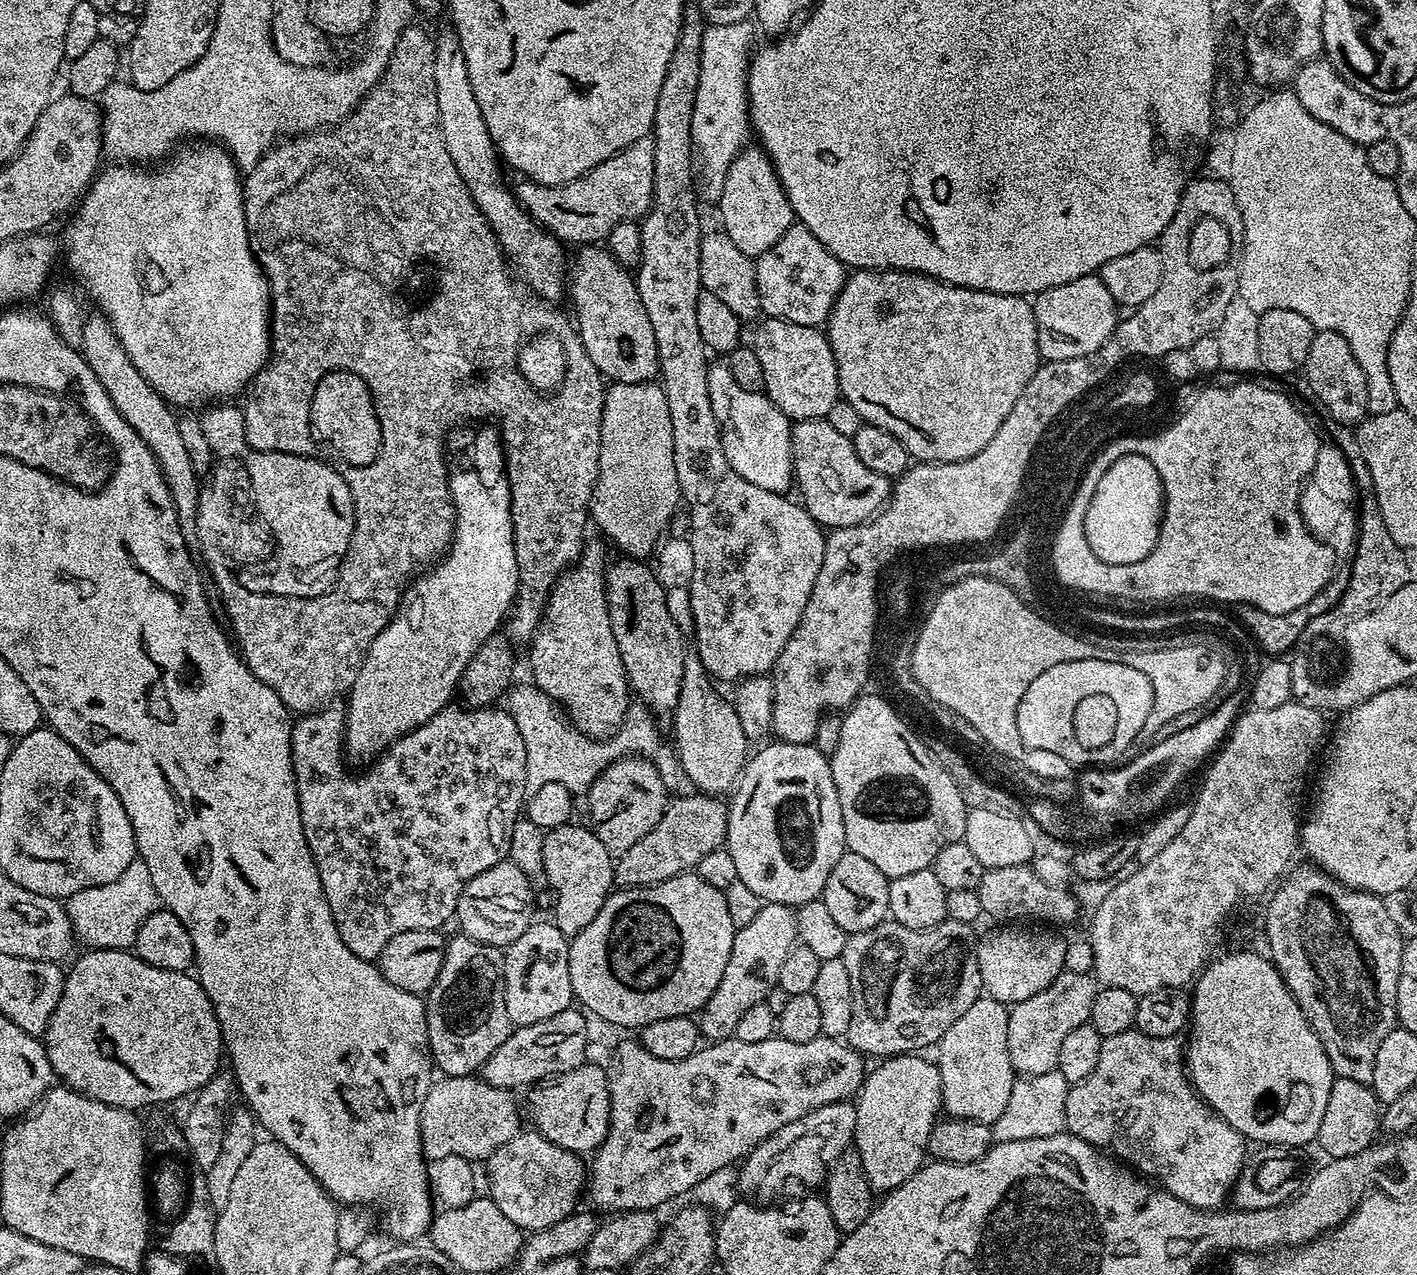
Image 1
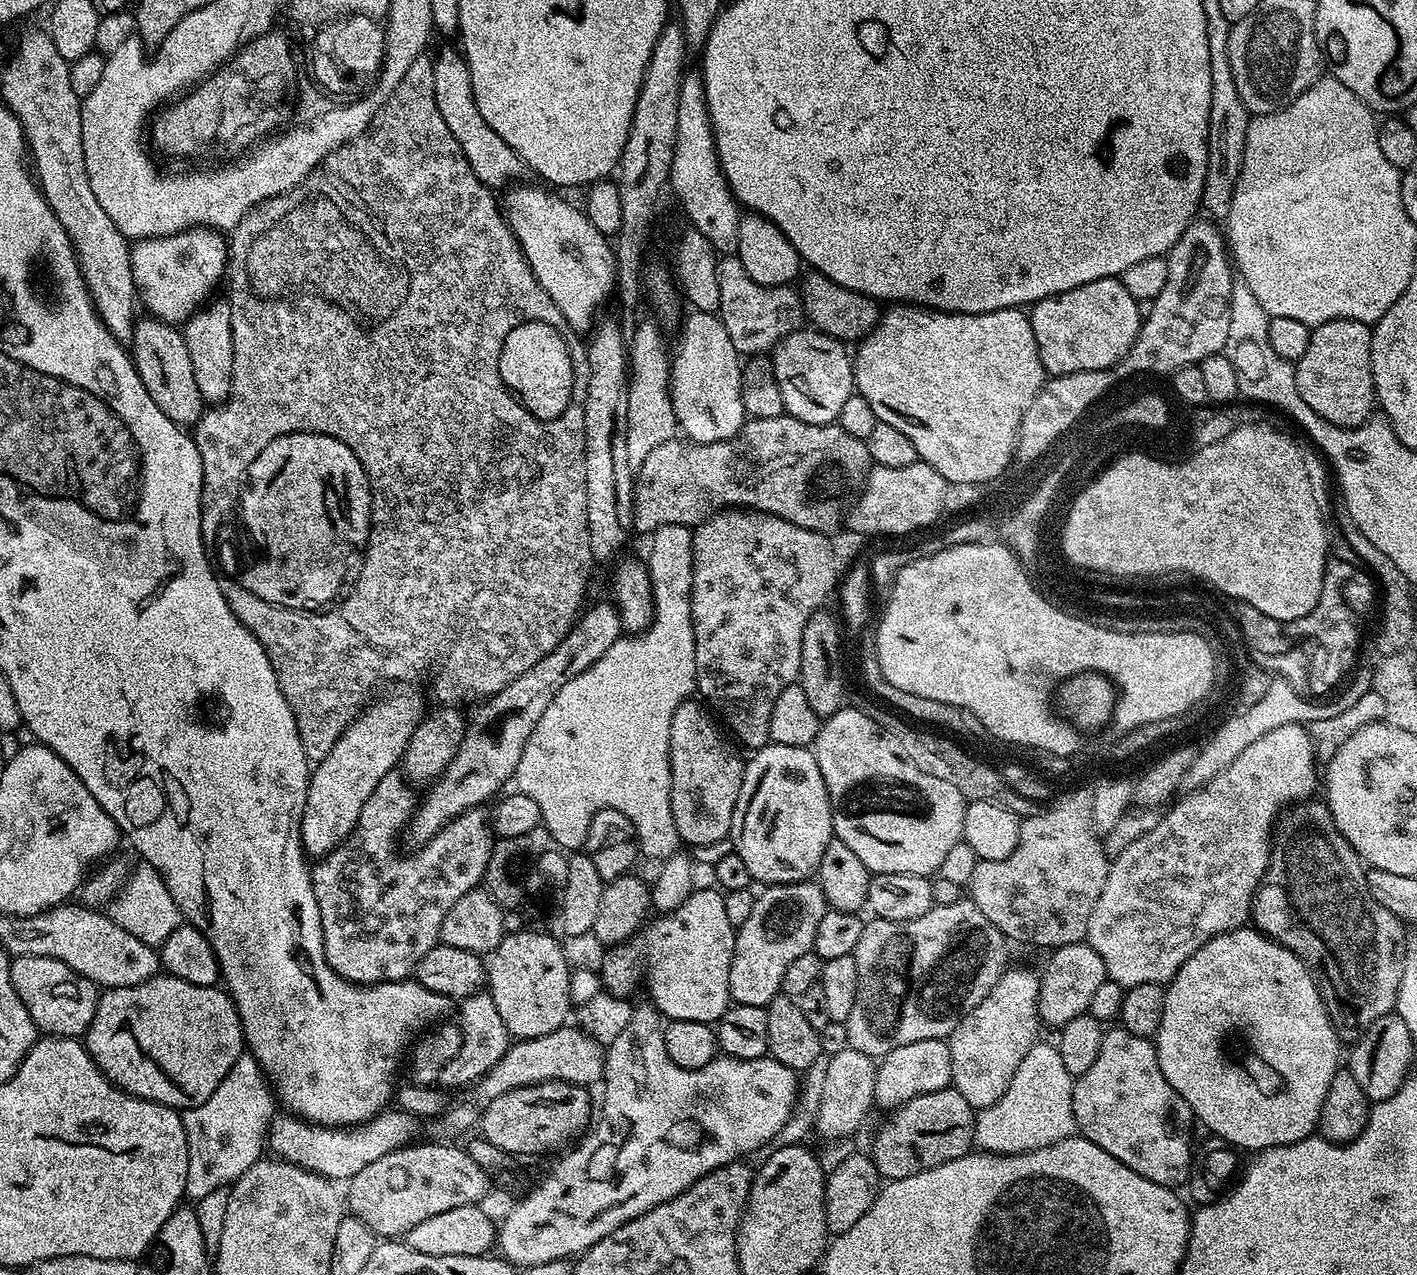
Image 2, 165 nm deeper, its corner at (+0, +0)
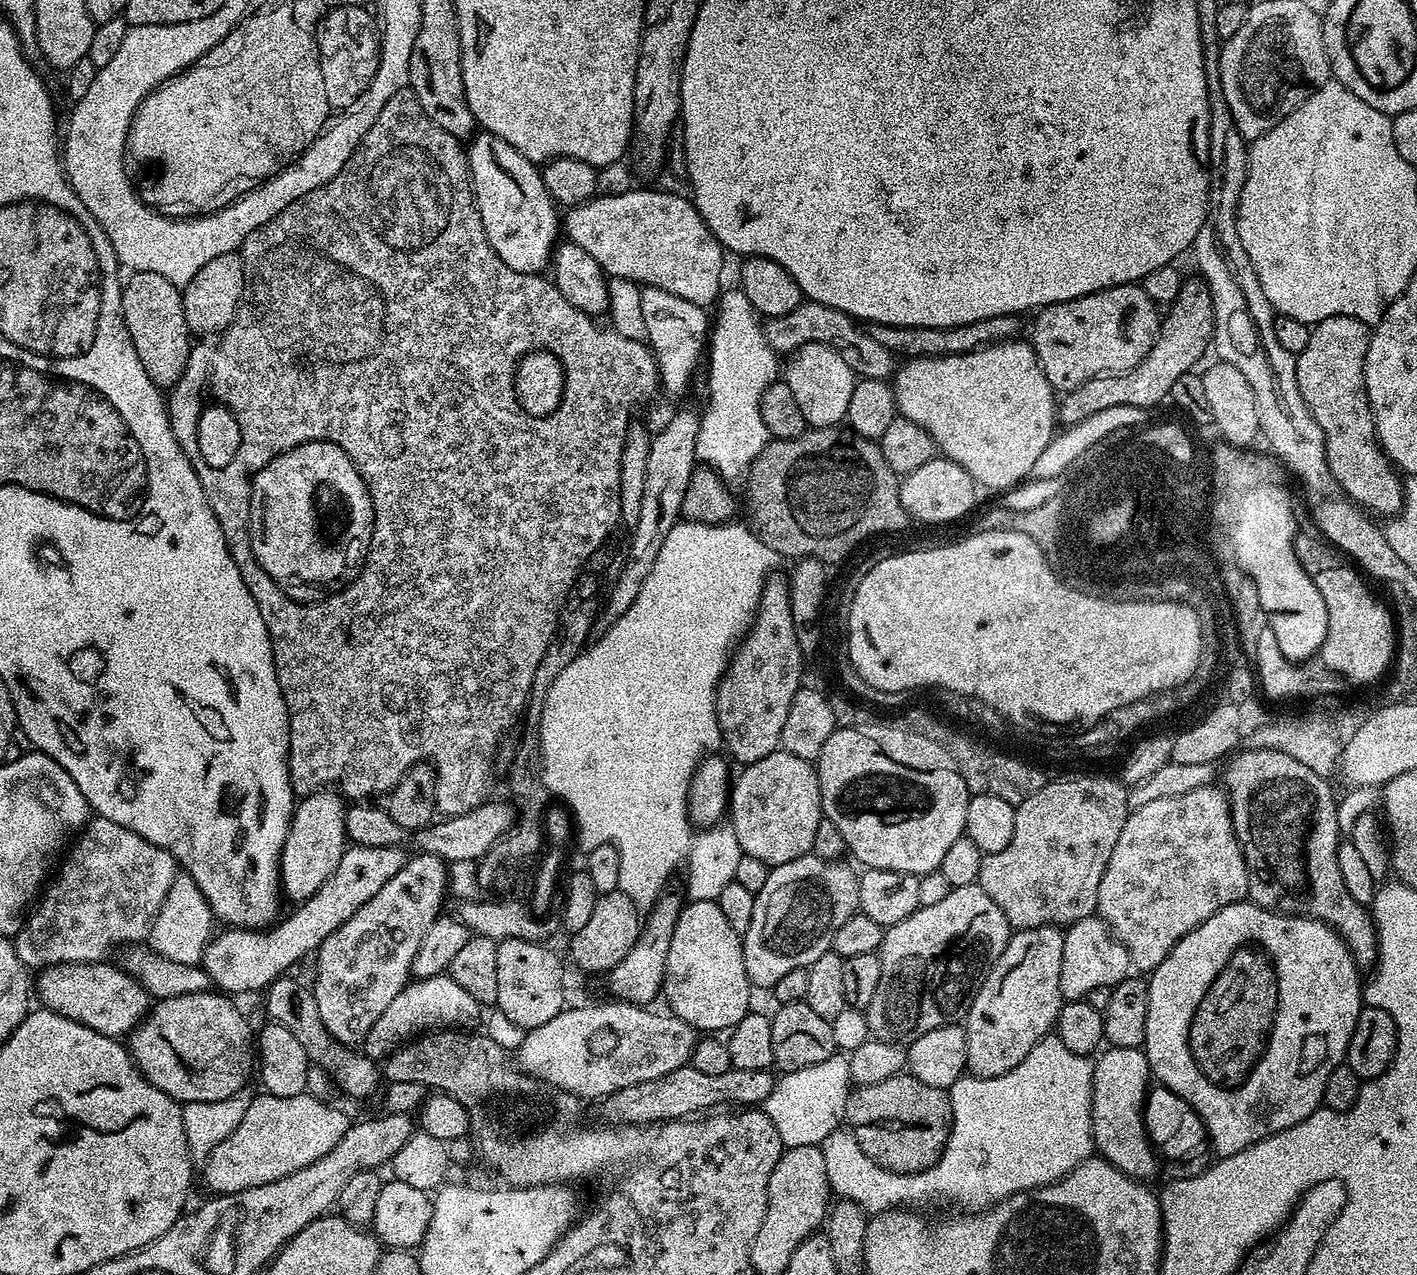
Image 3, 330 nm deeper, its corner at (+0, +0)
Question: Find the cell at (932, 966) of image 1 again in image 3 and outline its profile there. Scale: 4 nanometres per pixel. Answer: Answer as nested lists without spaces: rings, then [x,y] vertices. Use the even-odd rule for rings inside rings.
[[[979,882],[952,888],[943,902],[919,907],[910,918],[892,924],[878,953],[882,978],[866,1009],[869,1033],[882,1042],[907,1046],[938,1026],[960,1024],[1013,931]]]

